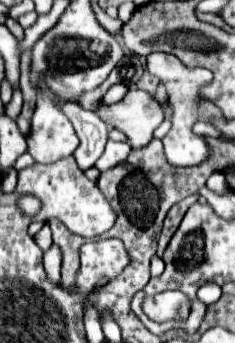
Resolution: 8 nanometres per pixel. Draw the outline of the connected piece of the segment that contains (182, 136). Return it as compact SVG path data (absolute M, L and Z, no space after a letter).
M151 53L147 57L147 71L161 79L161 83L167 89L167 105L173 111L171 117L171 129L163 137L163 149L165 157L173 167L193 167L199 165L201 161L209 159L209 145L205 137L199 137L193 133L193 125L197 123L199 117L199 103L203 101L201 89L207 85L209 79L213 79L213 73L209 69L201 67L187 67L183 65L177 57L167 55L167 53Z

